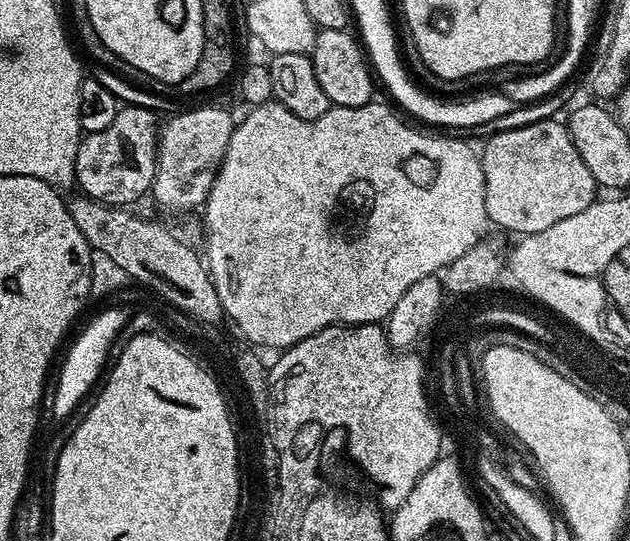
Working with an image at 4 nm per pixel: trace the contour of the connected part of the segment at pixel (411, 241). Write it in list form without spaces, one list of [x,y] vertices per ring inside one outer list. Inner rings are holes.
[[[274,100],[248,109],[246,112],[248,114],[244,116],[243,123],[240,121],[236,125],[235,131],[231,134],[229,148],[225,152],[223,162],[219,166],[219,174],[211,186],[211,191],[207,197],[205,209],[202,211],[202,214],[204,213],[203,222],[207,225],[207,254],[205,253],[205,265],[209,271],[211,283],[217,288],[217,296],[223,305],[224,315],[228,319],[231,317],[235,321],[236,328],[252,342],[250,343],[252,347],[272,346],[275,352],[279,352],[288,346],[295,346],[301,340],[305,340],[309,336],[313,336],[330,326],[366,326],[368,324],[382,323],[393,312],[393,304],[397,304],[397,300],[401,300],[401,296],[405,296],[405,288],[409,288],[409,284],[417,284],[417,280],[421,280],[430,274],[438,275],[450,262],[457,260],[457,256],[461,256],[475,246],[478,246],[484,237],[483,226],[485,227],[485,223],[487,222],[487,213],[485,212],[483,163],[480,155],[476,151],[474,154],[465,143],[458,142],[455,138],[434,138],[431,134],[418,134],[413,127],[406,126],[385,103],[378,102],[378,100],[372,100],[363,106],[332,106],[329,112],[325,112],[325,116],[317,116],[317,120],[313,120],[312,122],[306,122],[297,116],[293,116],[293,112],[289,112],[289,108],[285,108],[281,103]]]

